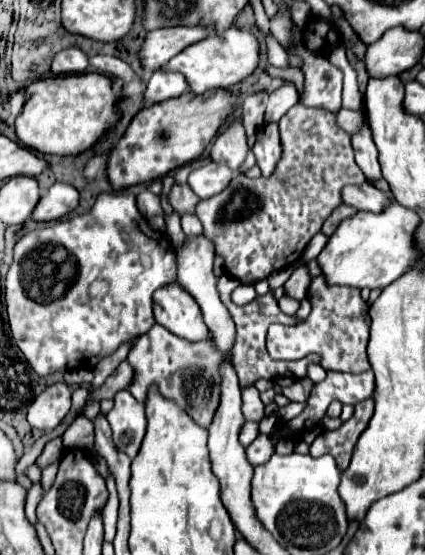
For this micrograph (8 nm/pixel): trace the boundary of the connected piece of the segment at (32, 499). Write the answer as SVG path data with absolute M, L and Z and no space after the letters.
M41 482L33 483L32 487L28 491L26 503L25 503L25 514L29 522L34 526L37 522L36 508L43 497L43 489Z

